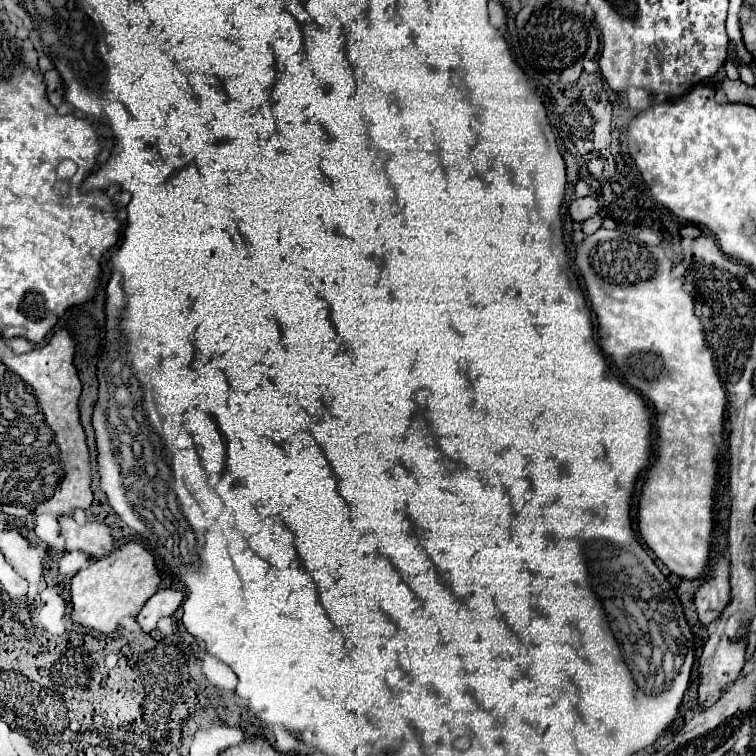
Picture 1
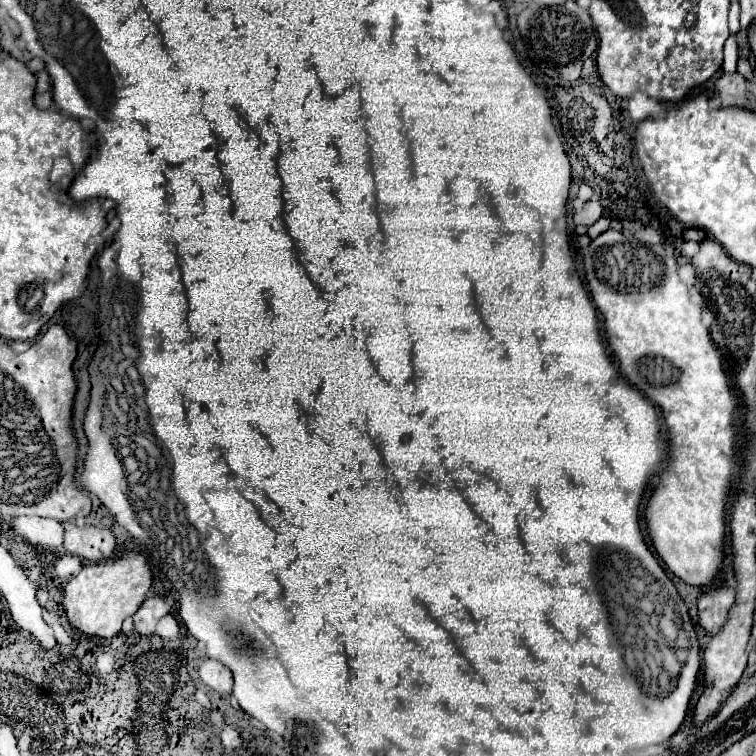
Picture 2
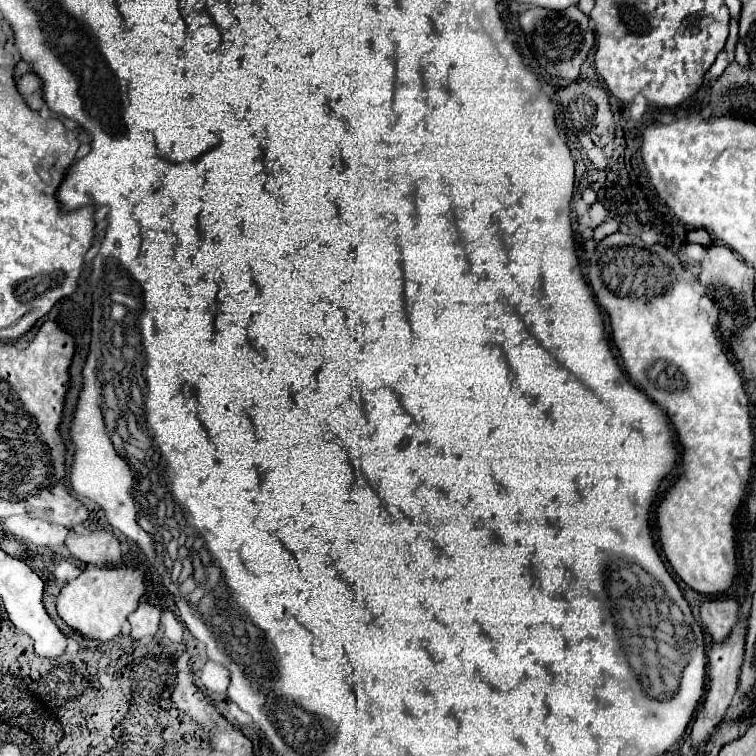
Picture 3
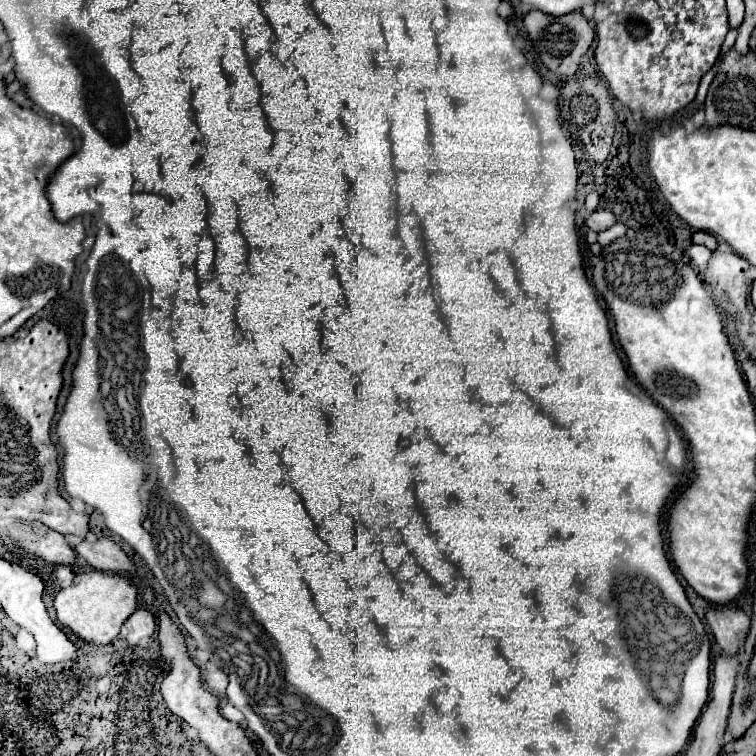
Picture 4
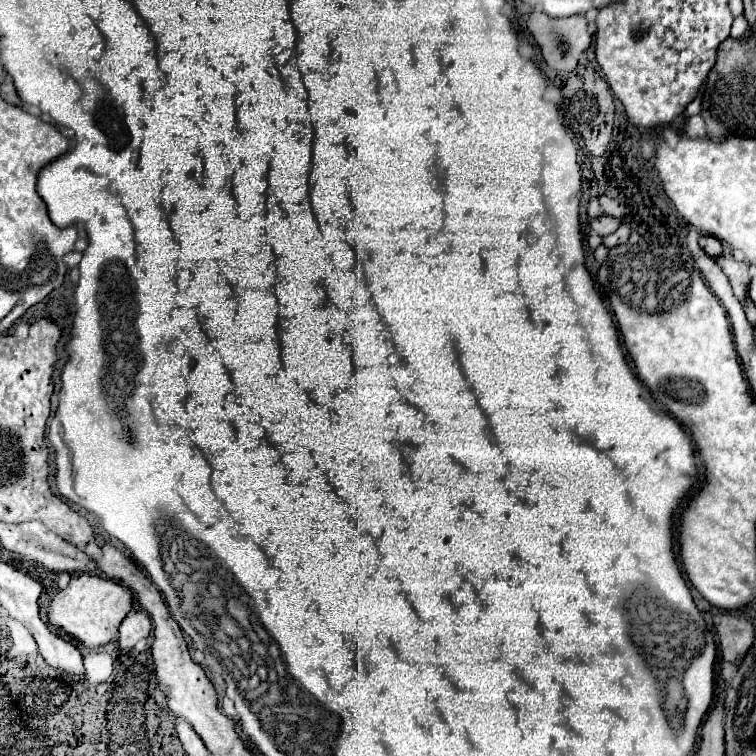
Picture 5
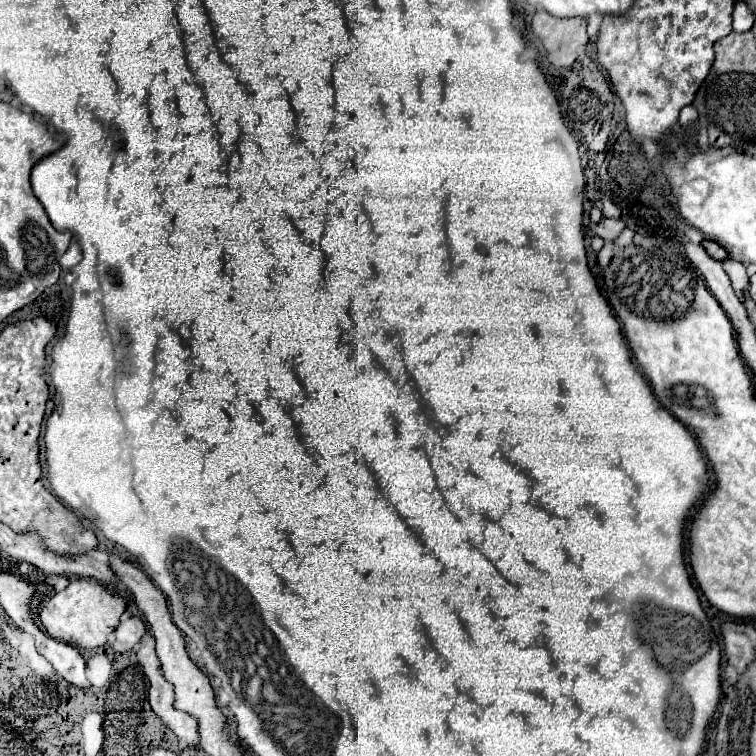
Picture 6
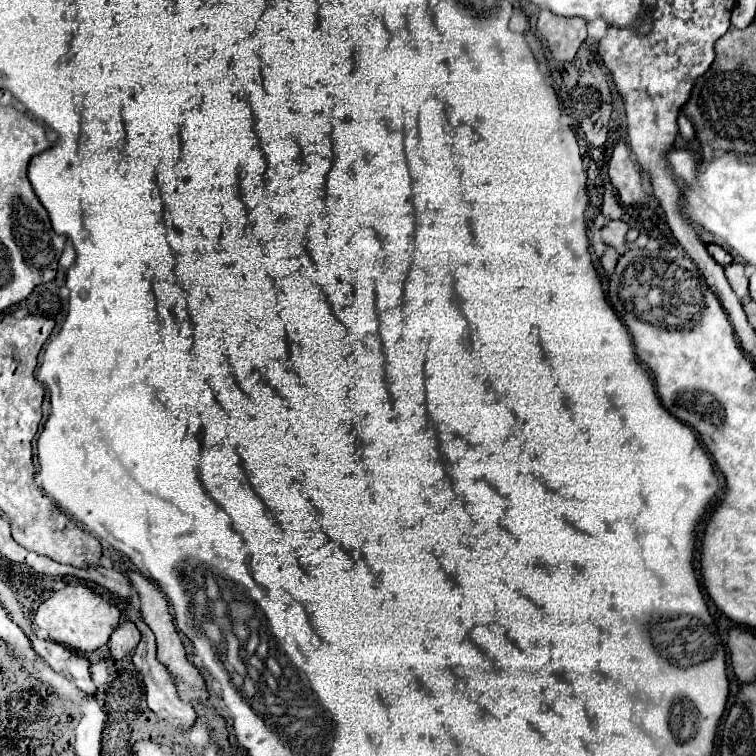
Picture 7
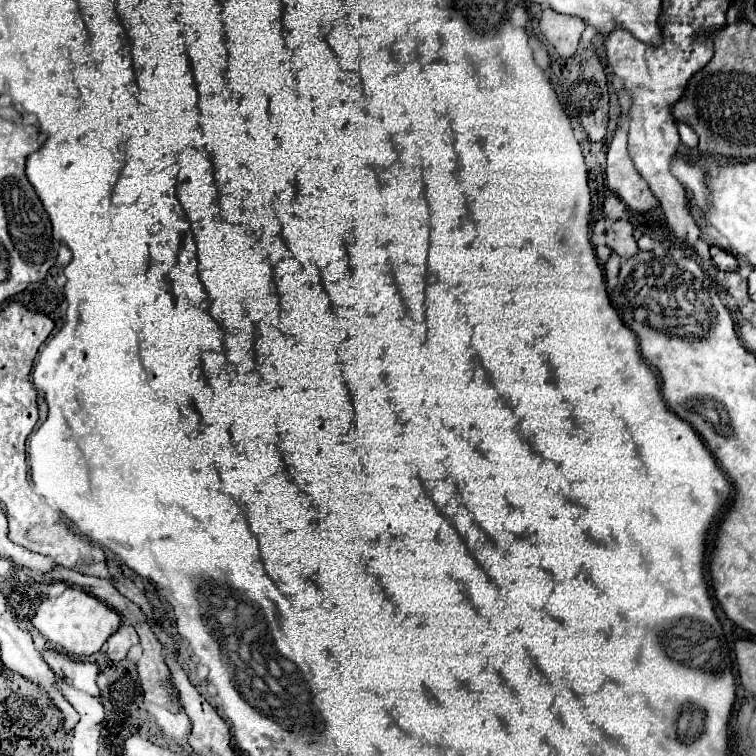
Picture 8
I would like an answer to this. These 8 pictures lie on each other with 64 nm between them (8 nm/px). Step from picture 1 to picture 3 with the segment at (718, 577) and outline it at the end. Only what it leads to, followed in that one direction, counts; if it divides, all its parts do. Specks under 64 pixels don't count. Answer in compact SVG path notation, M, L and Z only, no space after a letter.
M722 594L718 598L702 602L700 620L704 622L714 642L720 642L724 640L724 636L728 636L732 624L736 622L736 612L738 612L738 602L732 594Z

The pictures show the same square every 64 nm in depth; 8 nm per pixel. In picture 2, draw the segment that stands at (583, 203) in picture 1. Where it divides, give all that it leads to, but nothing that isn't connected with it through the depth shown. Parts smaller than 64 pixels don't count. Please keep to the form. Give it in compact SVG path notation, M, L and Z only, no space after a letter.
M588 200L588 202L584 204L584 208L574 214L574 222L576 222L576 224L582 224L582 226L590 226L590 224L594 224L600 216L602 216L602 206L600 206L600 202L598 202L598 200Z

